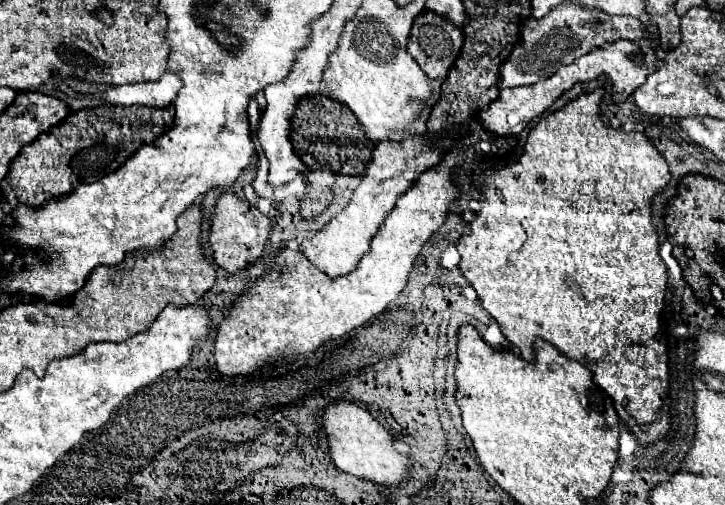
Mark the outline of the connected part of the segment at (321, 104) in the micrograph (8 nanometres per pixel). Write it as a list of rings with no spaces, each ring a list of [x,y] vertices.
[[[323,94],[299,100],[293,116],[291,142],[295,154],[305,162],[307,168],[333,168],[337,174],[351,176],[363,176],[365,164],[371,162],[371,154],[375,150],[375,144],[365,136],[365,132],[361,132],[361,124],[357,124],[349,108]]]

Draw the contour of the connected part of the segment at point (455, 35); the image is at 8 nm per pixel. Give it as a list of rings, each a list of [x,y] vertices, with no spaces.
[[[423,12],[417,16],[409,36],[409,54],[417,60],[429,78],[445,80],[449,68],[459,56],[461,46],[461,28],[447,24],[433,12]]]

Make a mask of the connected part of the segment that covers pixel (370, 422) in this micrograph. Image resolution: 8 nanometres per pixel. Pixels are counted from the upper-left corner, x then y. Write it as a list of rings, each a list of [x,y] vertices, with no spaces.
[[[337,402],[325,410],[323,426],[329,434],[331,456],[339,470],[381,486],[401,486],[411,478],[413,460],[395,450],[393,436],[367,410],[351,402]]]

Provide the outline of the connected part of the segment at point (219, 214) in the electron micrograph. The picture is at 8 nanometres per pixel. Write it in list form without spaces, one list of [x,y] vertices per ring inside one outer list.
[[[231,192],[221,194],[215,214],[213,214],[213,224],[211,224],[211,234],[209,234],[209,244],[215,254],[215,262],[227,270],[227,272],[239,272],[251,264],[255,264],[267,246],[271,232],[271,220],[263,216],[253,204],[247,200],[237,198]]]

